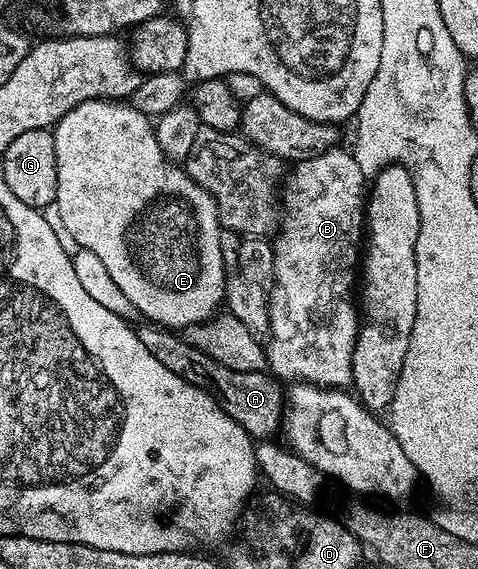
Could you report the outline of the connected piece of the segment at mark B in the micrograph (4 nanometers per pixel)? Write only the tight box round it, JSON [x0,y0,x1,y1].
[265,147,369,389]

